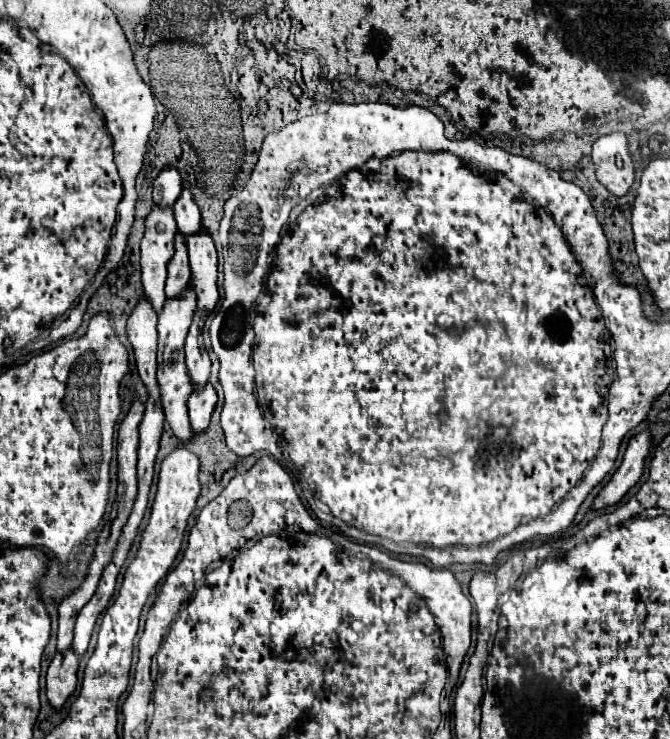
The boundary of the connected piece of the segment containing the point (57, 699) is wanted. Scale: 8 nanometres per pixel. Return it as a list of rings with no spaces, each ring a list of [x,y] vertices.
[[[68,647],[62,653],[56,653],[46,675],[46,695],[52,707],[60,709],[66,699],[74,693],[78,677],[78,655],[72,647]]]

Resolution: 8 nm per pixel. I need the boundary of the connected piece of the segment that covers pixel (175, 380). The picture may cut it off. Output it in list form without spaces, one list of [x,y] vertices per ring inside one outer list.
[[[188,283],[186,291],[182,295],[176,295],[172,299],[166,299],[160,315],[158,315],[158,387],[160,387],[160,401],[164,417],[176,435],[180,443],[188,443],[194,437],[194,431],[188,421],[188,407],[186,401],[192,393],[190,377],[186,375],[186,363],[184,363],[184,339],[188,335],[194,311],[198,307],[196,291],[192,289],[192,283]]]

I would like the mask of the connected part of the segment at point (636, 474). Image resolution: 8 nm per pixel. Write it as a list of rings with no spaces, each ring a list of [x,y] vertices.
[[[642,431],[628,443],[628,449],[624,453],[622,465],[616,469],[616,473],[606,483],[606,487],[596,495],[596,499],[592,503],[592,509],[600,511],[600,509],[616,505],[616,503],[620,503],[624,499],[624,495],[642,477],[644,459],[648,455],[648,449],[650,449],[650,433]]]

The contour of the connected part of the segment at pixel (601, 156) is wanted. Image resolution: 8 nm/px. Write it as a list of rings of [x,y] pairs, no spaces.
[[[610,133],[596,139],[592,145],[592,163],[596,167],[596,179],[612,195],[622,197],[630,189],[634,167],[624,133]]]

